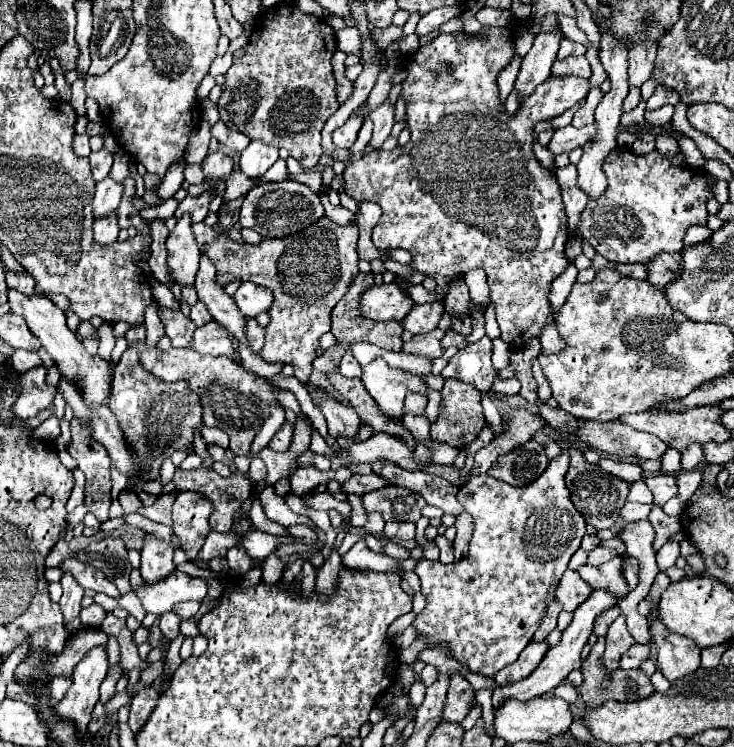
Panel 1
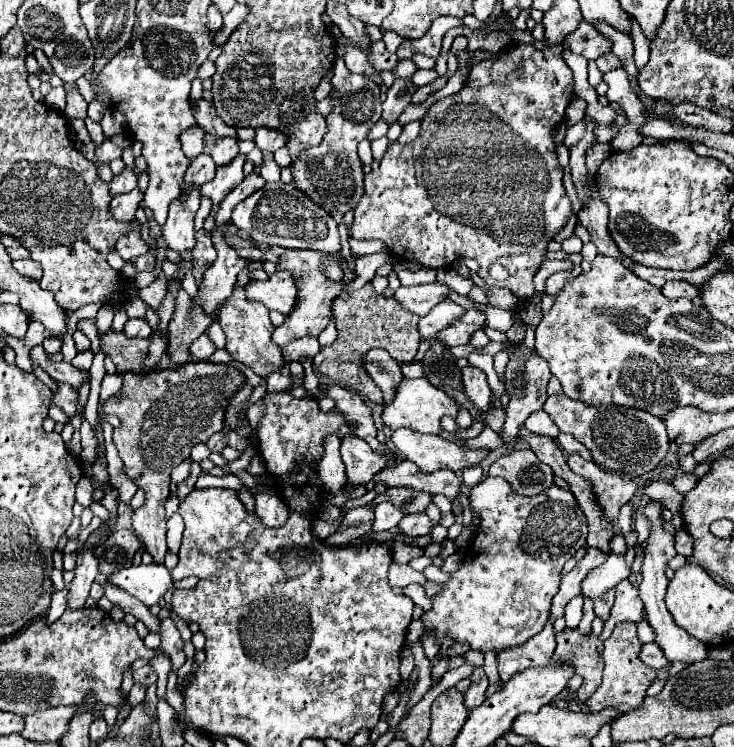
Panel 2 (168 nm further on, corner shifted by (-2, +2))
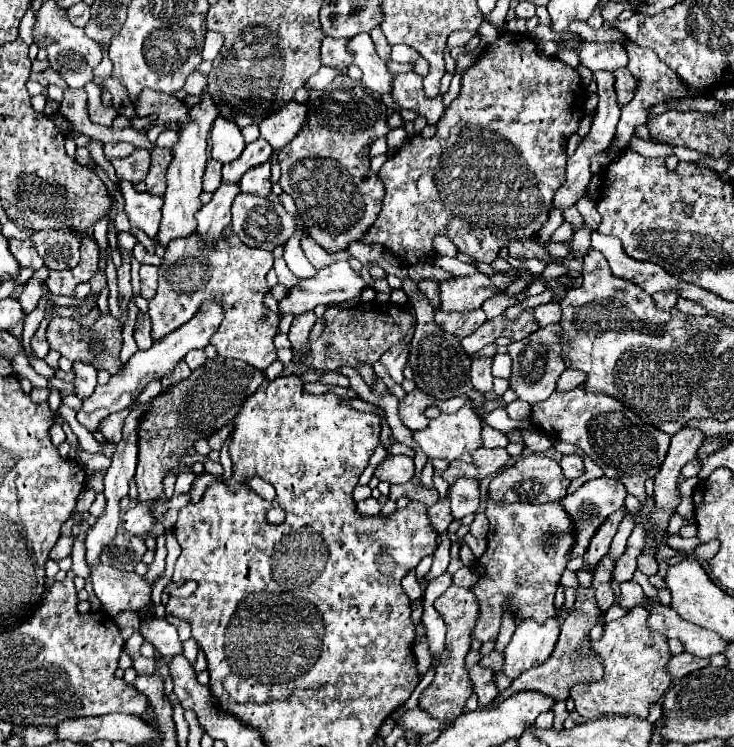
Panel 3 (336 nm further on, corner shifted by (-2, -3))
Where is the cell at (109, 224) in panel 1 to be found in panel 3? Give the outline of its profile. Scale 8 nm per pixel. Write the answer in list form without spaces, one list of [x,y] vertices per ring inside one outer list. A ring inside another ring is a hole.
[[[120,183],[120,191],[124,197],[124,213],[130,223],[154,239],[160,227],[162,199],[150,193],[138,193],[132,183]]]

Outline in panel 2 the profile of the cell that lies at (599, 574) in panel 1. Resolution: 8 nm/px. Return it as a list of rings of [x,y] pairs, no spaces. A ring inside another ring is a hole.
[[[622,580],[616,586],[616,602],[612,606],[610,618],[606,620],[600,638],[606,640],[612,634],[614,626],[620,624],[620,622],[634,622],[634,624],[638,624],[644,618],[646,618],[646,610],[642,606],[642,598],[638,594],[638,588],[632,586],[628,580]]]

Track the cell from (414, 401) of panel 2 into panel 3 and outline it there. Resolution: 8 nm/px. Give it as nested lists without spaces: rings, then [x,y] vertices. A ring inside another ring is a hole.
[[[462,407],[454,413],[444,413],[440,411],[438,417],[430,419],[426,429],[420,431],[412,431],[414,441],[418,443],[418,447],[428,455],[428,457],[438,457],[438,459],[446,459],[446,461],[470,461],[470,451],[480,447],[480,431],[482,431],[482,421],[480,417],[474,413],[472,407]]]

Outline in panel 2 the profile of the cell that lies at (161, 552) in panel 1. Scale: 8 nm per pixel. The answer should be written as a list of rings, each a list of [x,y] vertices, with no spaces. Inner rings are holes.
[[[188,362],[180,368],[168,368],[158,370],[148,376],[140,374],[126,374],[122,390],[112,396],[102,410],[106,414],[114,414],[120,420],[120,426],[114,430],[114,444],[120,452],[120,458],[124,462],[126,476],[146,494],[146,502],[132,512],[132,528],[136,536],[146,546],[148,554],[154,558],[154,562],[162,564],[164,556],[168,552],[166,546],[166,518],[164,518],[164,502],[170,494],[170,472],[180,462],[184,462],[190,456],[190,450],[206,442],[212,434],[220,432],[224,428],[224,414],[226,414],[226,402],[230,402],[230,396],[234,396],[234,390],[246,382],[246,376],[242,370],[230,366],[230,364],[216,364],[216,362]]]

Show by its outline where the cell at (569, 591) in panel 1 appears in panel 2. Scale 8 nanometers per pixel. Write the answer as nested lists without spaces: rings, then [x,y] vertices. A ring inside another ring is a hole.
[[[610,554],[602,566],[588,572],[586,580],[582,582],[582,596],[598,598],[602,592],[616,588],[618,582],[626,580],[628,576],[630,568],[624,560],[624,554]]]

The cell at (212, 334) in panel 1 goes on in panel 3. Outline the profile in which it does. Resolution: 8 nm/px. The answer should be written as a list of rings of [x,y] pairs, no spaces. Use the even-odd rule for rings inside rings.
[[[194,349],[194,351],[190,351],[190,353],[186,355],[184,361],[188,363],[190,369],[202,367],[202,363],[206,363],[206,353],[204,353],[204,349]]]

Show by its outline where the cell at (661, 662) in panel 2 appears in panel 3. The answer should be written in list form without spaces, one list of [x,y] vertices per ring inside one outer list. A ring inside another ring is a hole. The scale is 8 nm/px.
[[[684,651],[678,655],[670,655],[670,659],[666,663],[666,671],[670,673],[672,679],[682,679],[686,673],[702,669],[706,665],[708,665],[708,659],[698,659],[698,657]]]

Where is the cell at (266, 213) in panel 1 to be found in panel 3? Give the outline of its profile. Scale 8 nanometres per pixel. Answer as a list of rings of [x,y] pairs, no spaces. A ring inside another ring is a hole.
[[[240,193],[232,203],[232,229],[248,247],[262,247],[272,251],[274,247],[286,245],[286,241],[296,233],[298,221],[284,209],[282,203],[276,203],[268,197]]]

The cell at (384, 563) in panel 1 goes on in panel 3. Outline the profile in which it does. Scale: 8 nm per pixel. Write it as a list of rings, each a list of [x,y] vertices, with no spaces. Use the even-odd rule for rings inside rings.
[[[452,585],[442,597],[438,597],[434,601],[434,609],[444,617],[444,623],[448,627],[446,651],[438,663],[434,681],[420,697],[420,707],[424,711],[428,711],[430,717],[444,723],[442,731],[446,731],[454,725],[454,719],[458,719],[458,715],[462,715],[466,699],[472,695],[472,683],[470,683],[468,671],[464,669],[464,657],[466,657],[470,641],[472,641],[470,639],[470,625],[474,625],[474,619],[478,617],[478,603],[474,603],[474,593],[470,589]]]

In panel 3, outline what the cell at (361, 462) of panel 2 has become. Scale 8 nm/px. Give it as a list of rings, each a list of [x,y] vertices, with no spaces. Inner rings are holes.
[[[388,455],[376,469],[374,477],[388,483],[406,483],[414,475],[414,463],[408,455]]]

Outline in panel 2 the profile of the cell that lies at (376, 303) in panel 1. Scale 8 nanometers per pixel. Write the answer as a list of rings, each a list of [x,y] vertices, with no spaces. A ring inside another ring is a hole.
[[[440,282],[422,284],[422,286],[400,286],[396,290],[396,298],[400,300],[400,304],[418,316],[428,314],[436,304],[444,302],[448,296],[450,296],[450,288]]]

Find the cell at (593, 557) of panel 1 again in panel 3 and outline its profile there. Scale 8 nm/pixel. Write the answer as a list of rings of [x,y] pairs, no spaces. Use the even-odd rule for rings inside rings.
[[[624,509],[616,511],[614,515],[610,515],[610,517],[602,523],[602,527],[598,527],[598,531],[592,535],[590,545],[588,545],[586,553],[584,553],[584,561],[586,561],[588,565],[596,565],[596,563],[608,553],[610,543],[612,543],[612,537],[616,535],[616,529],[618,529],[622,517],[624,517]]]

